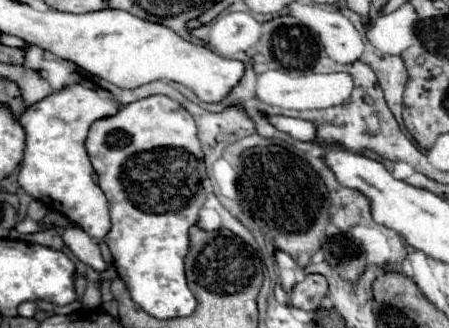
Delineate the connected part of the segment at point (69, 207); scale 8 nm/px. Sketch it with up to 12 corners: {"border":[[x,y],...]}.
{"border":[[74,84],[20,116],[18,184],[68,218],[100,218],[108,200],[84,140],[120,106]]}

